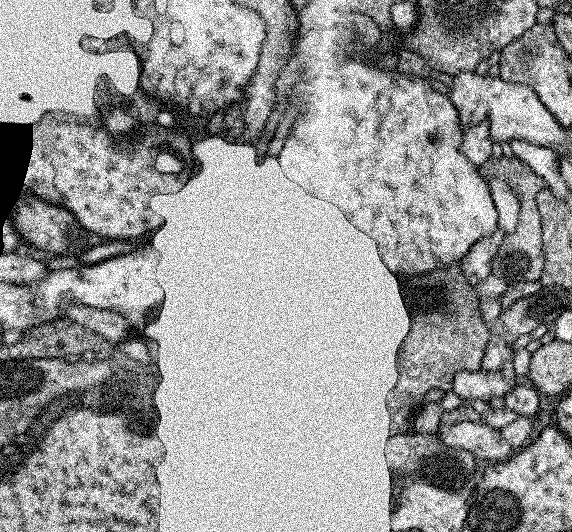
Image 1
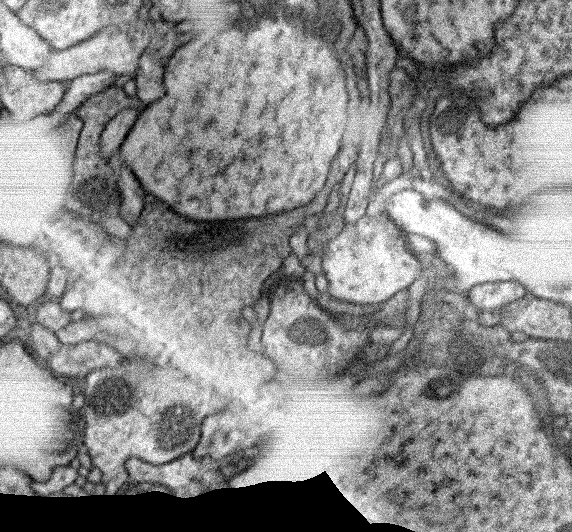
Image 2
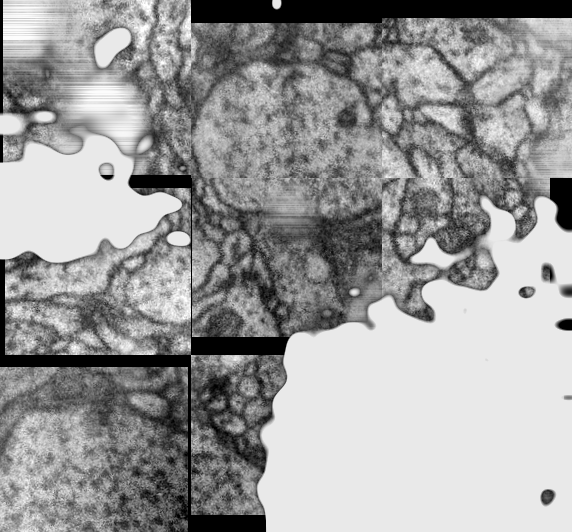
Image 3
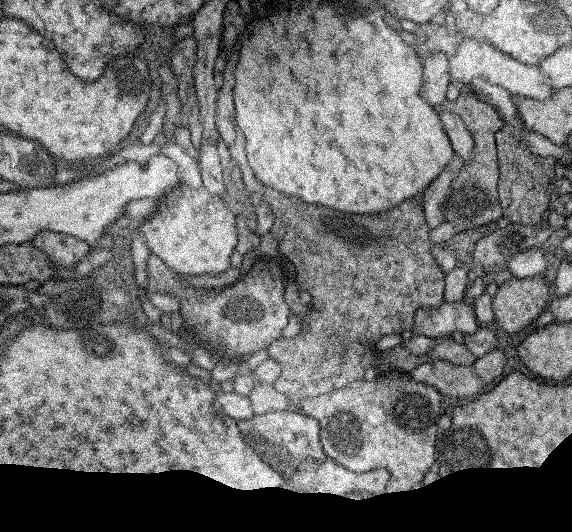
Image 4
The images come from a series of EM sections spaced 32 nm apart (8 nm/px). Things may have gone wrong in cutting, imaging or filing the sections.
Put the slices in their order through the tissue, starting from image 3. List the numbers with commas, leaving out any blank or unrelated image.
3, 1, 2, 4

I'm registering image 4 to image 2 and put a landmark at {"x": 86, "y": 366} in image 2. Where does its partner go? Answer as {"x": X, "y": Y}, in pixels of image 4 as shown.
{"x": 442, "y": 385}

